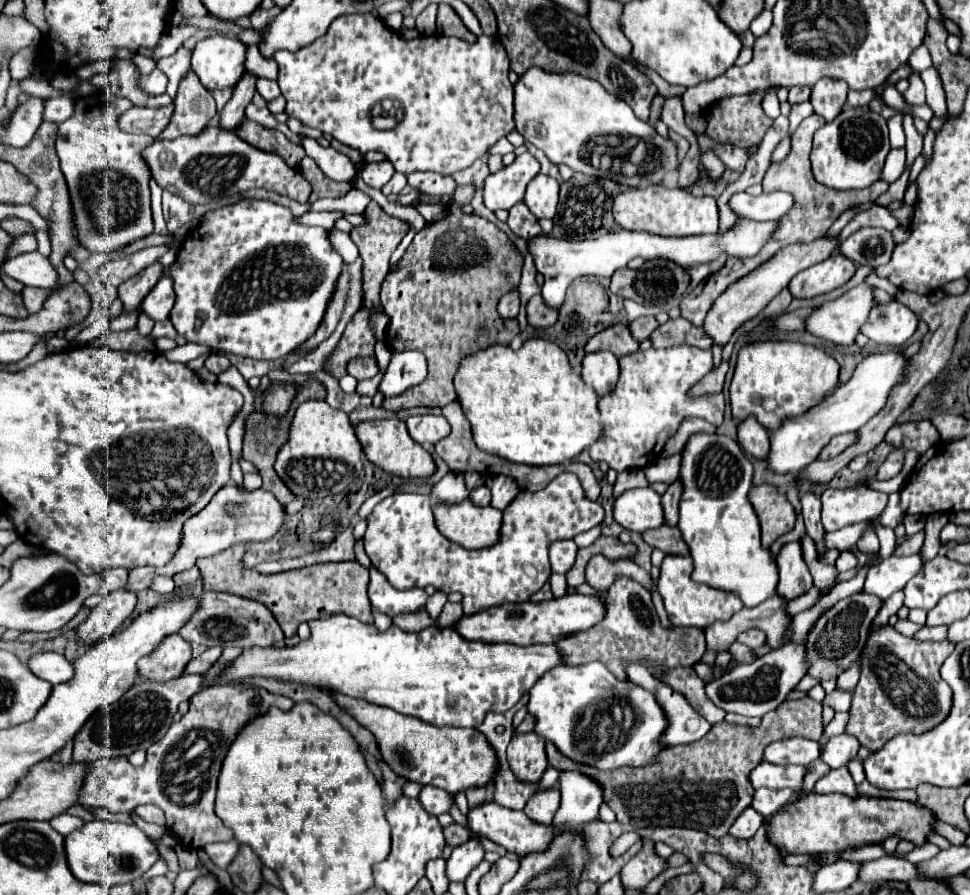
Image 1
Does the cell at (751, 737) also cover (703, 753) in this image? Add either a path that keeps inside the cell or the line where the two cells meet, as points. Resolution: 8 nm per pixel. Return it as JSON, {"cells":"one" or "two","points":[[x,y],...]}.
{"cells":"one","points":[[731,751]]}

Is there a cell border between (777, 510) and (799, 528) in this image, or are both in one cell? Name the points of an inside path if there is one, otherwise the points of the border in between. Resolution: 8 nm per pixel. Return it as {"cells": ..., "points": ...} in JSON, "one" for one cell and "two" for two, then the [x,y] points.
{"cells":"two","points":[[769,549],[771,545],[780,536],[793,530],[796,523],[796,516]]}

